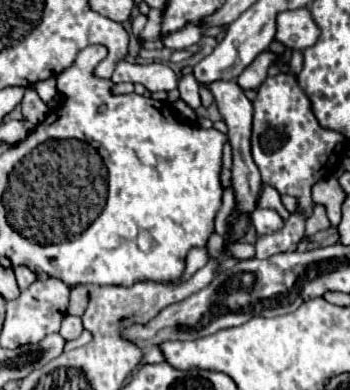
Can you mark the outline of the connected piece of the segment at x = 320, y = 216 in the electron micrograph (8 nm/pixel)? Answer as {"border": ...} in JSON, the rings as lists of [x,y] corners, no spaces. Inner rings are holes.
{"border":[[[314,205],[312,215],[306,219],[306,235],[314,235],[316,231],[324,231],[328,227],[330,227],[330,221],[324,215],[324,207],[322,205]]]}

